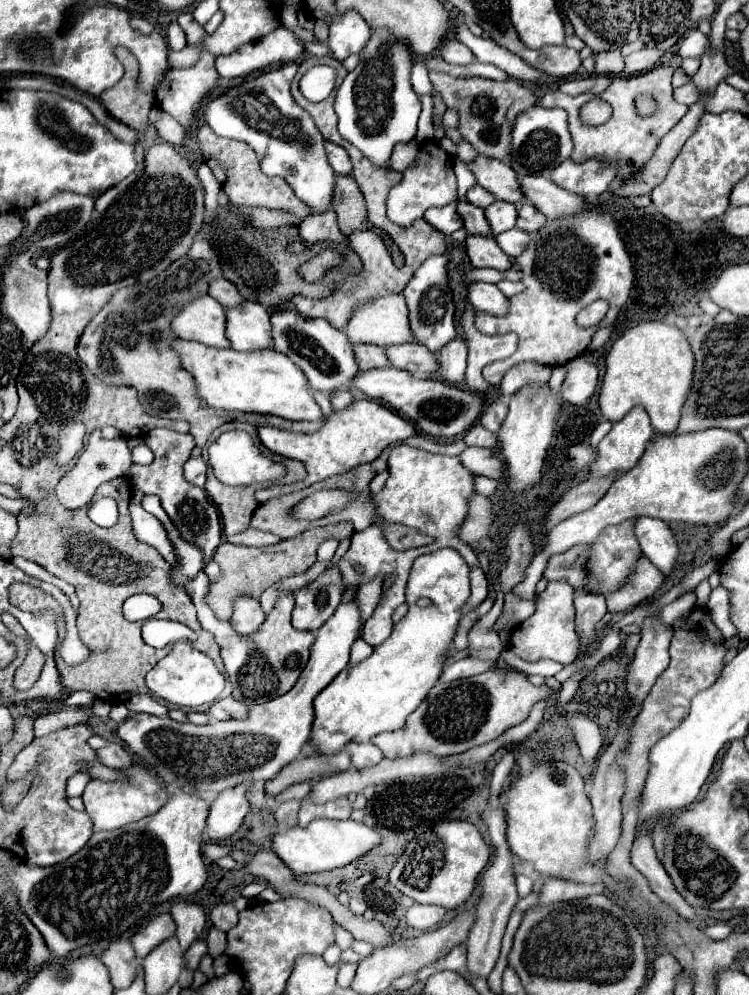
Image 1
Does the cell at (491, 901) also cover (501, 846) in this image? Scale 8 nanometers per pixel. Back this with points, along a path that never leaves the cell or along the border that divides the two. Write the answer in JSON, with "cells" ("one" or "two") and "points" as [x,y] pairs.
{"cells":"one","points":[[496,874]]}

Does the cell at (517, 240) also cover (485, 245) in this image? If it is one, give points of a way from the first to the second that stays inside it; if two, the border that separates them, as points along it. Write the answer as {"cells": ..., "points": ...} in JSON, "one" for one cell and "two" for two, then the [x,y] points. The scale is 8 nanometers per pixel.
{"cells":"two","points":[[495,236],[496,243],[498,243],[500,249],[502,249],[502,251],[504,251],[506,255],[509,255],[512,259],[514,259]]}

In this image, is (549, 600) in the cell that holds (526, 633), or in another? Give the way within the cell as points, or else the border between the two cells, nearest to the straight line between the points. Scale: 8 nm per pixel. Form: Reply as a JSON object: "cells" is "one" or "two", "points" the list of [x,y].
{"cells":"one","points":[[532,632]]}

